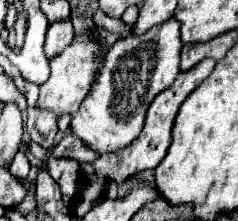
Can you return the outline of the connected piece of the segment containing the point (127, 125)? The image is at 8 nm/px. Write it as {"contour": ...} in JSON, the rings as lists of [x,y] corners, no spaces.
{"contour":[[[174,16],[142,36],[134,34],[132,38],[116,40],[106,54],[106,62],[94,90],[72,116],[72,132],[98,154],[116,152],[128,146],[140,134],[146,110],[154,96],[168,88],[180,74],[180,50],[180,22],[176,22]]]}

